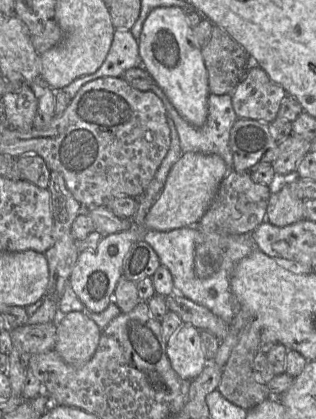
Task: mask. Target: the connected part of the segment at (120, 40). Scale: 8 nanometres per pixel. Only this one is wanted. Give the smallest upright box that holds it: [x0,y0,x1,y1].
[61,29,142,99]

